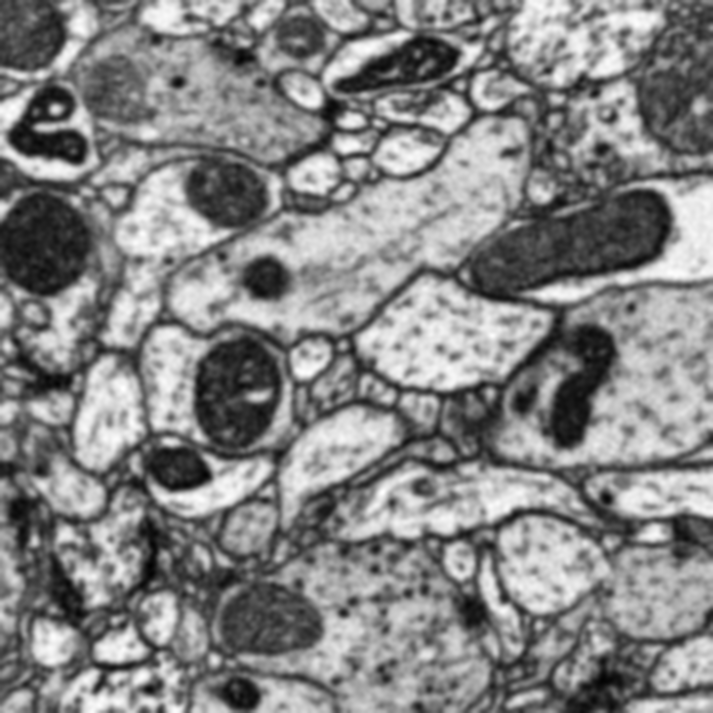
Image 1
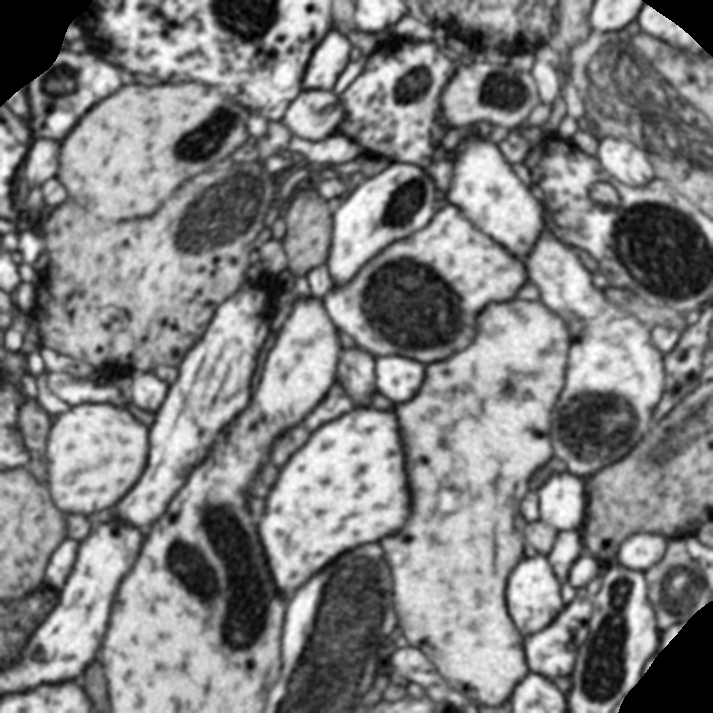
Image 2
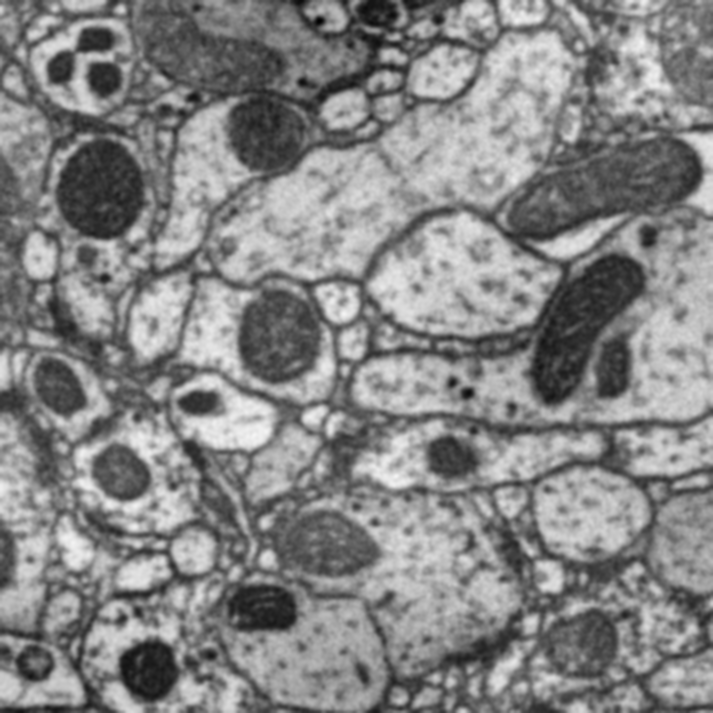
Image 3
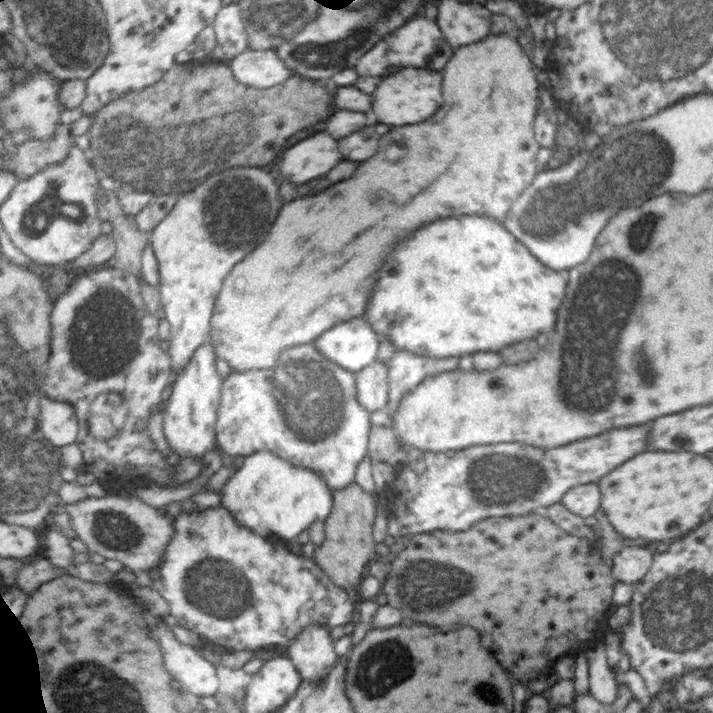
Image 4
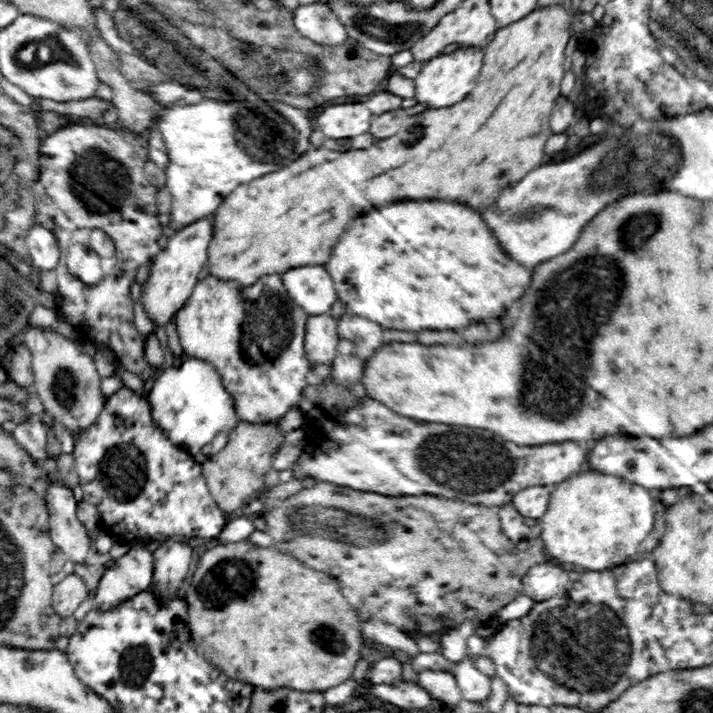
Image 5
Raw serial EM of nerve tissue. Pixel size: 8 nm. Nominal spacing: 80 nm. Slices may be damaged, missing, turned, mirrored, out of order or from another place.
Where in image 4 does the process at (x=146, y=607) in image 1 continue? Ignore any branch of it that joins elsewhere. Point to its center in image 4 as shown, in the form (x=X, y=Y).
(x=314, y=652)

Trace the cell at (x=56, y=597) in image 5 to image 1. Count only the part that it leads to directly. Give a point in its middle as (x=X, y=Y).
(x=13, y=712)

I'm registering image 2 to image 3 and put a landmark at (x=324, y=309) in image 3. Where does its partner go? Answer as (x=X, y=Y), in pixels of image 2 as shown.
(x=401, y=358)

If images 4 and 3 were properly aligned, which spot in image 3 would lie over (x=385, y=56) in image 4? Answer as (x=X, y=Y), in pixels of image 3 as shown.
(x=434, y=22)

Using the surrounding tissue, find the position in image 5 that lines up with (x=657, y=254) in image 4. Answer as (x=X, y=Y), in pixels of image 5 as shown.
(x=654, y=258)

